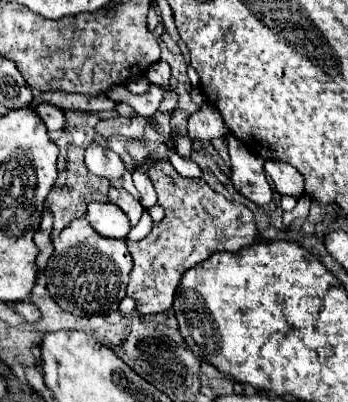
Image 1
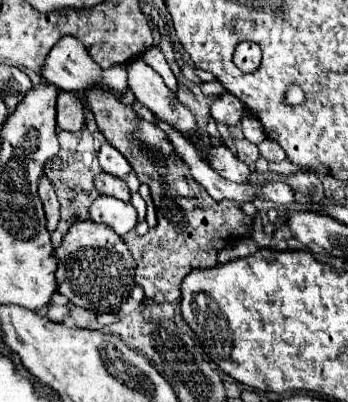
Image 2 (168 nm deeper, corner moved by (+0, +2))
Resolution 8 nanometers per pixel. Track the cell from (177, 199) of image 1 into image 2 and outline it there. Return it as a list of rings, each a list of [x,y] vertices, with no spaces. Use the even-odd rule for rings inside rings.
[[[91,88],[87,90],[87,106],[91,108],[91,112],[95,114],[95,122],[101,130],[101,134],[107,138],[107,142],[111,146],[115,146],[131,164],[131,168],[135,170],[137,178],[141,182],[147,182],[151,188],[151,196],[157,208],[157,226],[151,228],[145,236],[139,236],[135,230],[131,230],[129,234],[123,236],[125,244],[129,246],[137,268],[135,268],[135,282],[145,290],[145,304],[161,304],[161,302],[175,302],[179,300],[179,284],[181,280],[195,268],[209,268],[217,264],[217,254],[227,248],[233,246],[237,240],[245,238],[251,228],[253,228],[253,218],[247,216],[243,212],[243,204],[241,202],[233,202],[233,200],[213,200],[209,198],[207,190],[193,182],[189,168],[175,156],[171,144],[167,142],[165,134],[151,122],[143,122],[135,116],[135,112],[131,110],[131,106],[125,106],[119,102],[119,98],[115,94],[111,94],[109,90],[99,90],[99,88]]]

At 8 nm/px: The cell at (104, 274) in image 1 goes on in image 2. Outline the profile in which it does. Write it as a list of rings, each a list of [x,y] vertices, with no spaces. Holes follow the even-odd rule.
[[[93,220],[75,222],[55,250],[55,258],[57,290],[65,294],[71,304],[93,310],[95,314],[119,312],[135,286],[135,262],[129,248],[109,226],[95,224]]]

